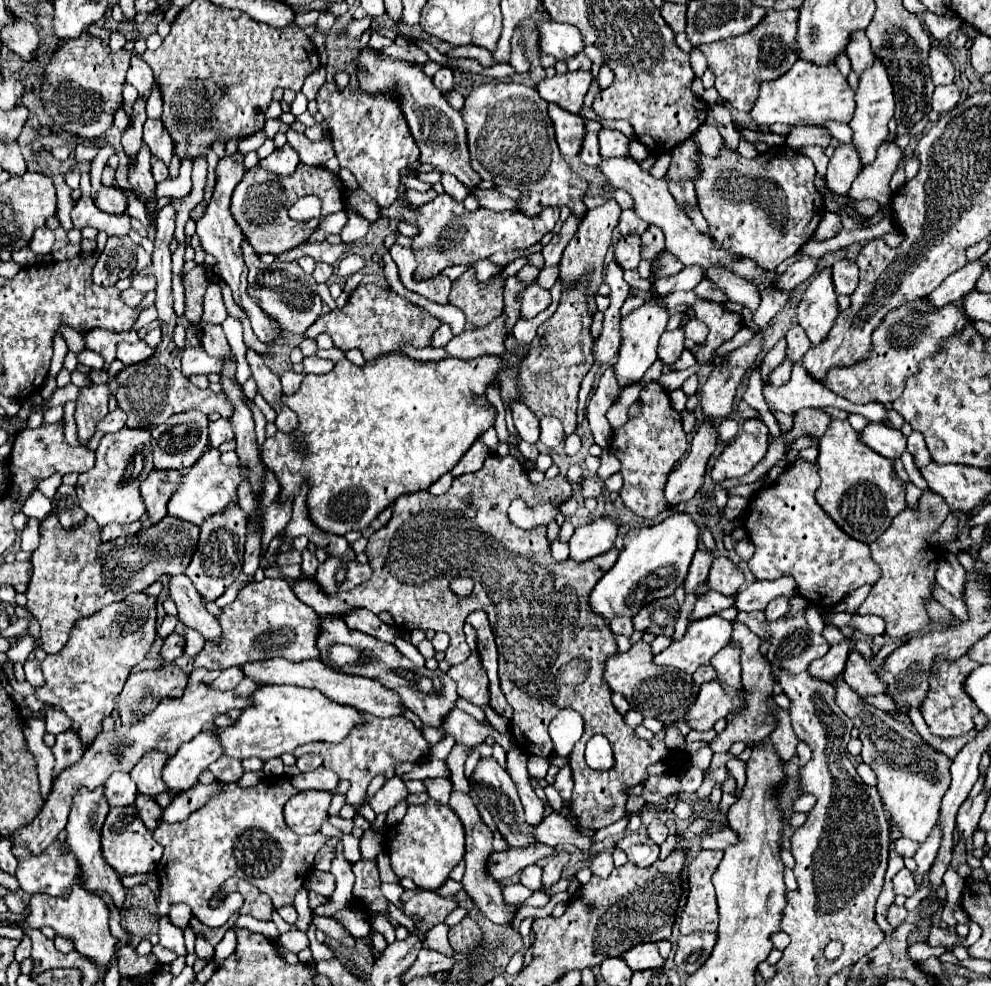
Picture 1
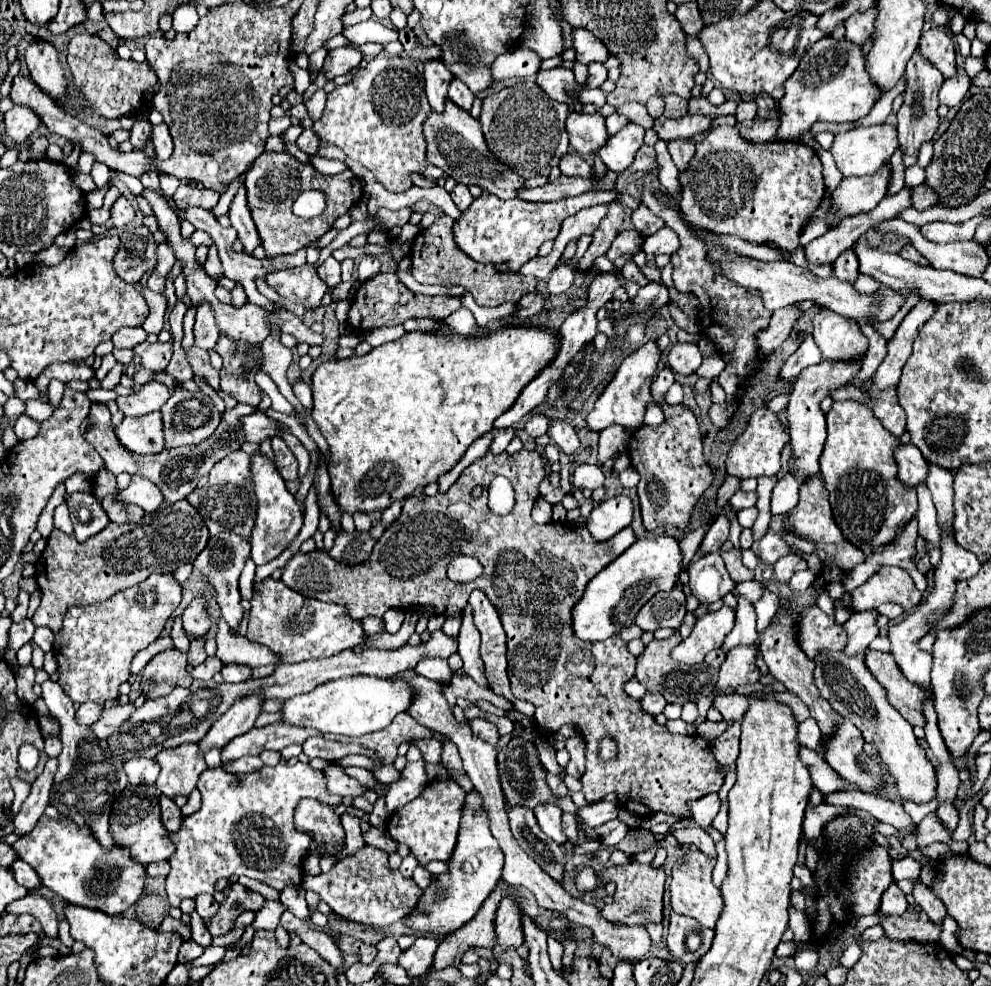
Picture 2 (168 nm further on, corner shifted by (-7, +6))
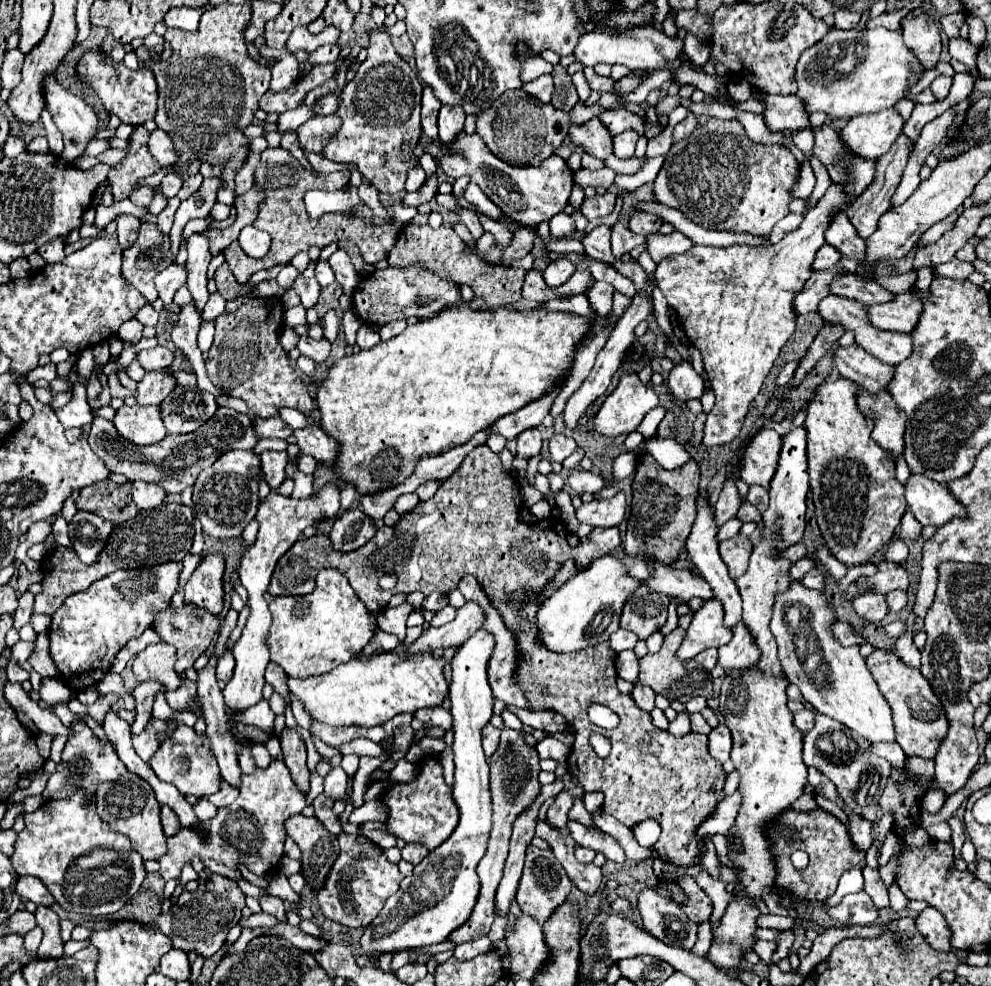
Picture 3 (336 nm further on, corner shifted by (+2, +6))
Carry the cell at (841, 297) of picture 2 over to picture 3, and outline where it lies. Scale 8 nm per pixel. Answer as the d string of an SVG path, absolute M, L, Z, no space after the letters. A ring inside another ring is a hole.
M897 294L885 304L867 306L869 320L875 328L895 332L911 332L919 320L921 310L923 302L913 298L911 294Z

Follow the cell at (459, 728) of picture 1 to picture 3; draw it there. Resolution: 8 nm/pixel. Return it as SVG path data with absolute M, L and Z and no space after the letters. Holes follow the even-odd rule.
M487 724L483 728L483 750L485 750L485 756L491 756L495 752L499 744L499 730L493 728L491 724Z

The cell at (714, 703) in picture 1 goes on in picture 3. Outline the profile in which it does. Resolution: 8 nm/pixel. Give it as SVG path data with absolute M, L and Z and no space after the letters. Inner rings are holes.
M739 624L733 630L731 642L719 648L719 666L729 672L729 670L749 670L757 664L759 660L759 650L755 648L755 640L751 634L745 630L743 624Z

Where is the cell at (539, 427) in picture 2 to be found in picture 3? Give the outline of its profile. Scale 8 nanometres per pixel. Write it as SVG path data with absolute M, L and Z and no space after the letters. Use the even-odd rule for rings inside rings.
M527 428L517 438L517 458L531 458L541 452L541 432L537 428Z

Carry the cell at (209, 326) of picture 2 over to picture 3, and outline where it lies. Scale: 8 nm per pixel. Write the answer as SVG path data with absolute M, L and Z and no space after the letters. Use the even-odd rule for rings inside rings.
M193 234L187 244L187 288L193 296L193 304L201 312L201 308L209 300L207 292L207 266L211 262L211 252L209 252L209 242L201 234Z

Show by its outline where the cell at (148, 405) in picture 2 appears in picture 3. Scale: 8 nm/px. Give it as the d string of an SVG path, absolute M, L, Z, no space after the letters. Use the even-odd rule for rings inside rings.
M147 372L143 380L137 384L137 404L151 406L161 404L161 400L175 388L175 380L171 374L163 372Z

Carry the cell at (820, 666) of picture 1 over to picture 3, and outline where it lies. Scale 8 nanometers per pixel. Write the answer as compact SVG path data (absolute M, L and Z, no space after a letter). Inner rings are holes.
M865 594L853 600L855 614L865 622L879 622L887 614L887 604L881 594Z

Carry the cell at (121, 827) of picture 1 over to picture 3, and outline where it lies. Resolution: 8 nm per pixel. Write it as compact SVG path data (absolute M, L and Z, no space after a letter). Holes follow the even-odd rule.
M127 772L121 780L113 784L101 784L97 790L97 814L103 816L111 830L127 836L133 850L137 850L143 860L159 860L167 852L165 834L159 820L159 802L155 800L151 786L147 786L143 778Z

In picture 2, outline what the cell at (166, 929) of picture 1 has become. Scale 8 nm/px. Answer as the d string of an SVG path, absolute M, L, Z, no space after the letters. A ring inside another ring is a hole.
M194 940L184 942L178 952L178 964L188 964L188 962L196 960L198 956L202 956L202 952L204 952L204 948L200 944L196 944Z

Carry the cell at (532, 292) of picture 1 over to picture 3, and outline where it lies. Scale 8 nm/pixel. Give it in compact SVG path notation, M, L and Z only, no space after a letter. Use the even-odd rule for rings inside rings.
M559 258L555 262L551 262L545 270L543 270L543 280L547 286L555 288L555 286L561 286L569 280L569 276L575 272L575 264L567 258Z

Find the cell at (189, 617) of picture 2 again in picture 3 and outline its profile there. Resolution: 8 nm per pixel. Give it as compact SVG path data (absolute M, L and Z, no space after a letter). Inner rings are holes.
M211 554L201 560L185 586L185 604L199 606L209 614L219 614L223 608L223 568L221 554Z

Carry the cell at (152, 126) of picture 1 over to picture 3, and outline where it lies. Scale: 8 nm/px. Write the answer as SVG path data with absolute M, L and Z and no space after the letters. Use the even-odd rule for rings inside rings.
M153 130L149 134L149 142L147 142L147 148L149 148L149 154L161 164L173 164L175 162L175 152L173 152L173 142L171 138L163 132L163 130Z

